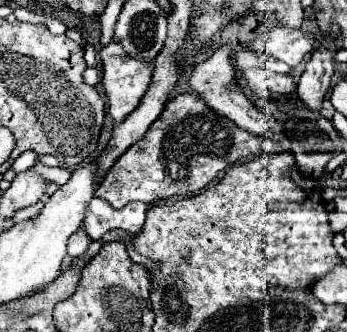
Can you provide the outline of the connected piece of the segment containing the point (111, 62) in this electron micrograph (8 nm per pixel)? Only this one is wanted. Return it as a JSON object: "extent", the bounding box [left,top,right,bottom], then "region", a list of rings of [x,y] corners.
{"extent":[99,43,153,121],"region":[[[109,43],[103,47],[103,51],[99,53],[101,61],[103,61],[103,91],[107,95],[107,103],[109,103],[109,113],[115,121],[123,121],[141,101],[141,97],[145,95],[149,81],[151,81],[151,73],[153,73],[153,61],[149,63],[141,63],[135,61],[131,57],[127,57],[127,53],[123,53],[119,43]]]}

